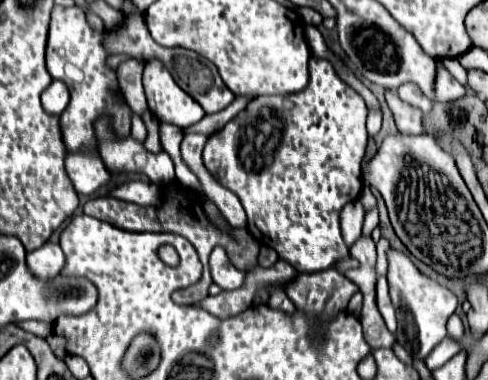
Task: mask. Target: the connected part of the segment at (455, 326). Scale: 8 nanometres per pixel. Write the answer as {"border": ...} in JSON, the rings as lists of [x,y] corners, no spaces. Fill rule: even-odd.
{"border":[[[456,313],[450,315],[450,319],[448,319],[448,337],[452,337],[454,341],[464,339],[464,323]]]}

